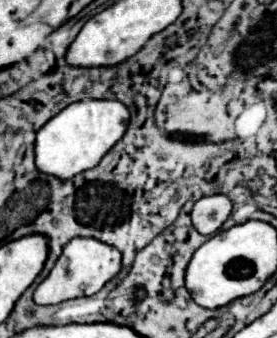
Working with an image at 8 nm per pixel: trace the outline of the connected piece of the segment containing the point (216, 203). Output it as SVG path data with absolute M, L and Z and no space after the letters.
M213 194L205 196L195 202L191 210L191 220L197 232L201 234L215 234L221 224L231 214L231 200L225 194Z

